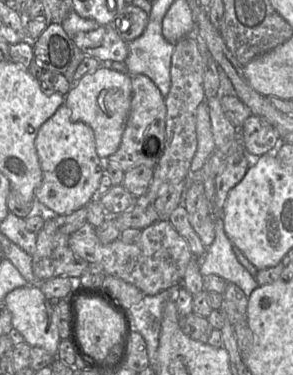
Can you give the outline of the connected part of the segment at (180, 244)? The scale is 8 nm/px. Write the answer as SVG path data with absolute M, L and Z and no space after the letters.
M167 219L158 221L141 230L133 243L116 239L103 244L97 237L96 228L85 222L69 237L72 251L89 264L100 265L109 276L120 278L142 291L144 295L155 295L182 281L186 267L193 254L186 240Z

